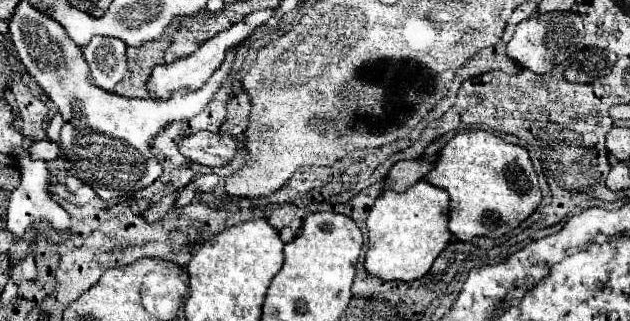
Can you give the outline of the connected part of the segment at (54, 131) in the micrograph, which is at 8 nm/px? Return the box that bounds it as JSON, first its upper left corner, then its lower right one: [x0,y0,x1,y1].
[46,115,62,141]

